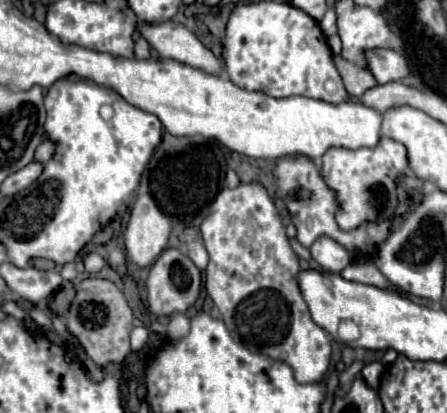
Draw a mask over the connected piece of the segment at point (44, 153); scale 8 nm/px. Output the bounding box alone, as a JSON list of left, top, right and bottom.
[35,140,55,162]

